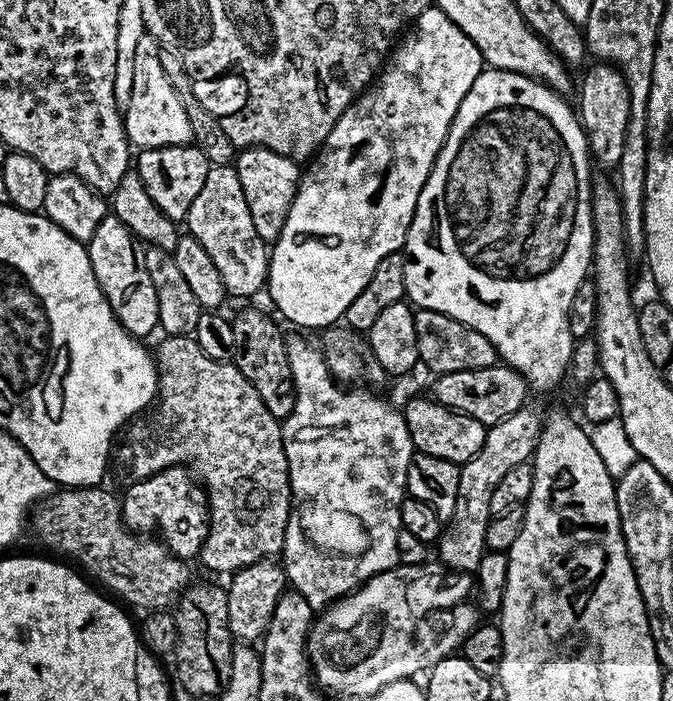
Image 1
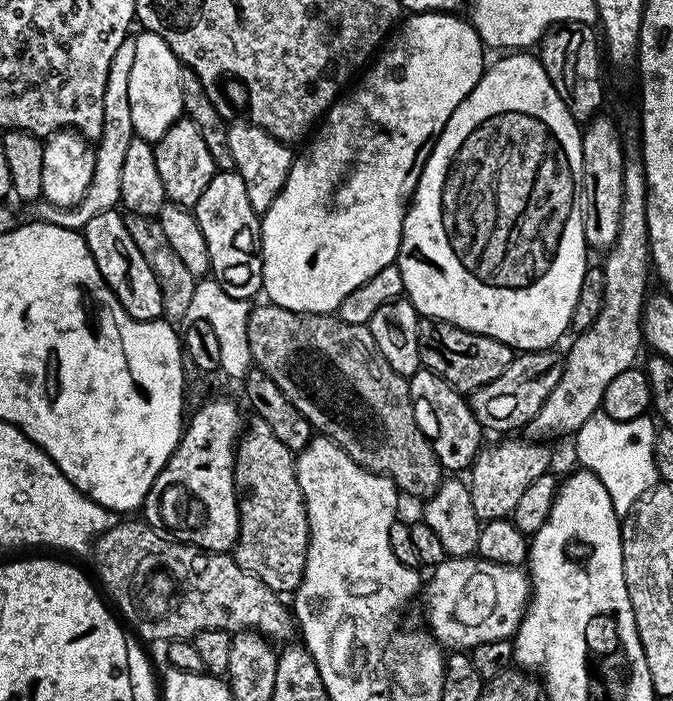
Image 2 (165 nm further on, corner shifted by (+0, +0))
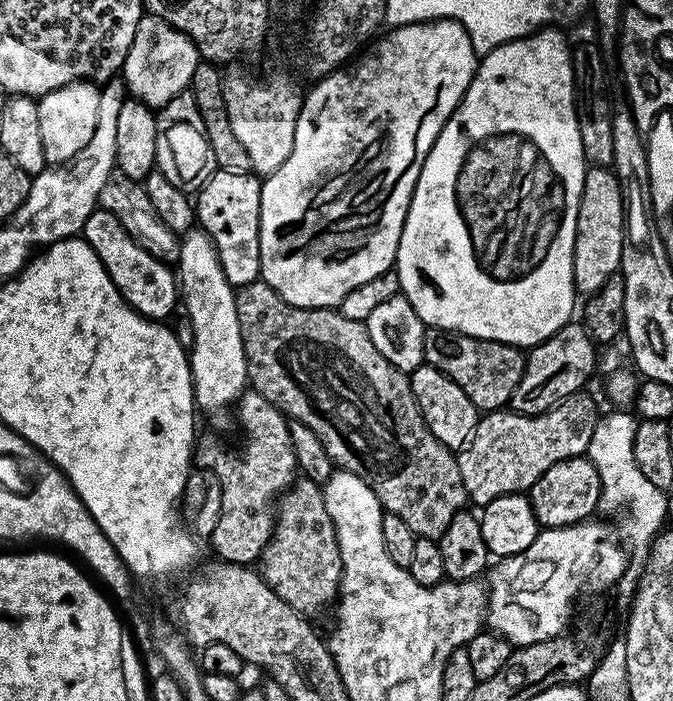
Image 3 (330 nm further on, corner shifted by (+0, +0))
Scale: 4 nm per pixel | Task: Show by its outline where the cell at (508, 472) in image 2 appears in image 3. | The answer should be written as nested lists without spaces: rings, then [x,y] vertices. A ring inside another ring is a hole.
[[[581,390],[567,396],[560,404],[536,416],[524,416],[521,412],[511,410],[483,413],[476,421],[471,440],[459,449],[456,456],[458,470],[462,474],[462,486],[469,501],[473,505],[476,503],[477,506],[483,506],[506,494],[527,493],[534,486],[534,482],[538,482],[538,478],[542,478],[542,474],[550,470],[550,466],[566,458],[585,455],[590,446],[590,438],[594,438],[594,426],[602,415],[601,409],[596,409],[595,398],[586,393],[587,391]]]

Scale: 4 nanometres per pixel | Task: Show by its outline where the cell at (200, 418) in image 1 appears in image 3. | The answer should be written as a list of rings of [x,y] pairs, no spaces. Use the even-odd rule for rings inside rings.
[[[297,479],[281,495],[276,509],[276,524],[270,542],[262,550],[258,571],[286,606],[294,606],[300,616],[316,618],[324,607],[337,599],[342,574],[338,538],[330,514],[326,514],[324,490],[313,480]]]

